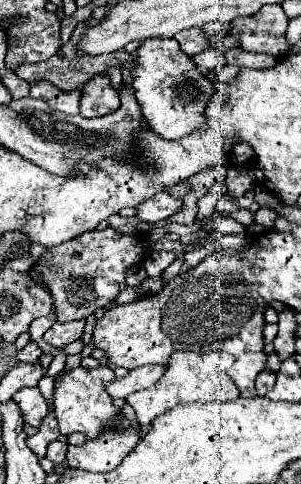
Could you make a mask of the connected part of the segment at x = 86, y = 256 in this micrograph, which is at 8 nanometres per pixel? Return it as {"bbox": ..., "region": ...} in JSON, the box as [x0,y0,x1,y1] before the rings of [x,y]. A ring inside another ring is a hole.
{"bbox":[32,227,148,323],"region":[[[104,227],[86,231],[84,235],[64,241],[56,247],[48,247],[40,261],[32,267],[32,273],[38,273],[46,281],[54,297],[58,321],[66,323],[74,319],[86,319],[96,309],[106,307],[122,289],[126,289],[126,269],[132,263],[144,261],[146,255],[148,245],[144,237],[122,235],[112,227]],[[46,263],[50,263],[50,267],[46,267]]]}

